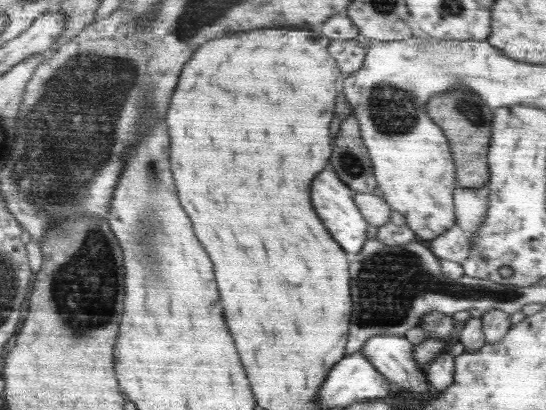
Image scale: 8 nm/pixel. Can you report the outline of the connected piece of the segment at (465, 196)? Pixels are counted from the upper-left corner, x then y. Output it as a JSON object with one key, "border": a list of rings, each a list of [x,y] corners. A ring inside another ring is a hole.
{"border":[[[488,183],[481,188],[460,187],[455,192],[456,225],[468,235],[473,235],[487,216],[489,207],[487,203],[489,203]]]}

